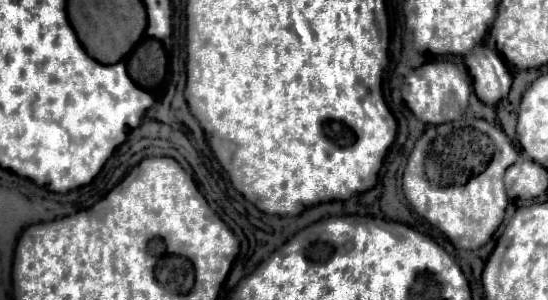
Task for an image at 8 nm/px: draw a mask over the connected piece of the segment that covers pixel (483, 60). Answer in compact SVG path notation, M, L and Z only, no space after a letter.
M478 45L465 57L473 78L473 88L483 104L495 106L509 94L512 74L501 55L486 45Z

